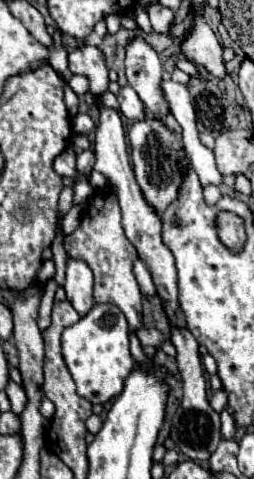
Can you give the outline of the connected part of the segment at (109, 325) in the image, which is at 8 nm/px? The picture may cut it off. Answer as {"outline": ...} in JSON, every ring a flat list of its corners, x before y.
{"outline":[[95,304,77,324,67,326,61,336,65,364,77,384,77,394,91,404,105,404,123,392,125,378,135,368,129,352,129,328,125,314,113,304]]}

